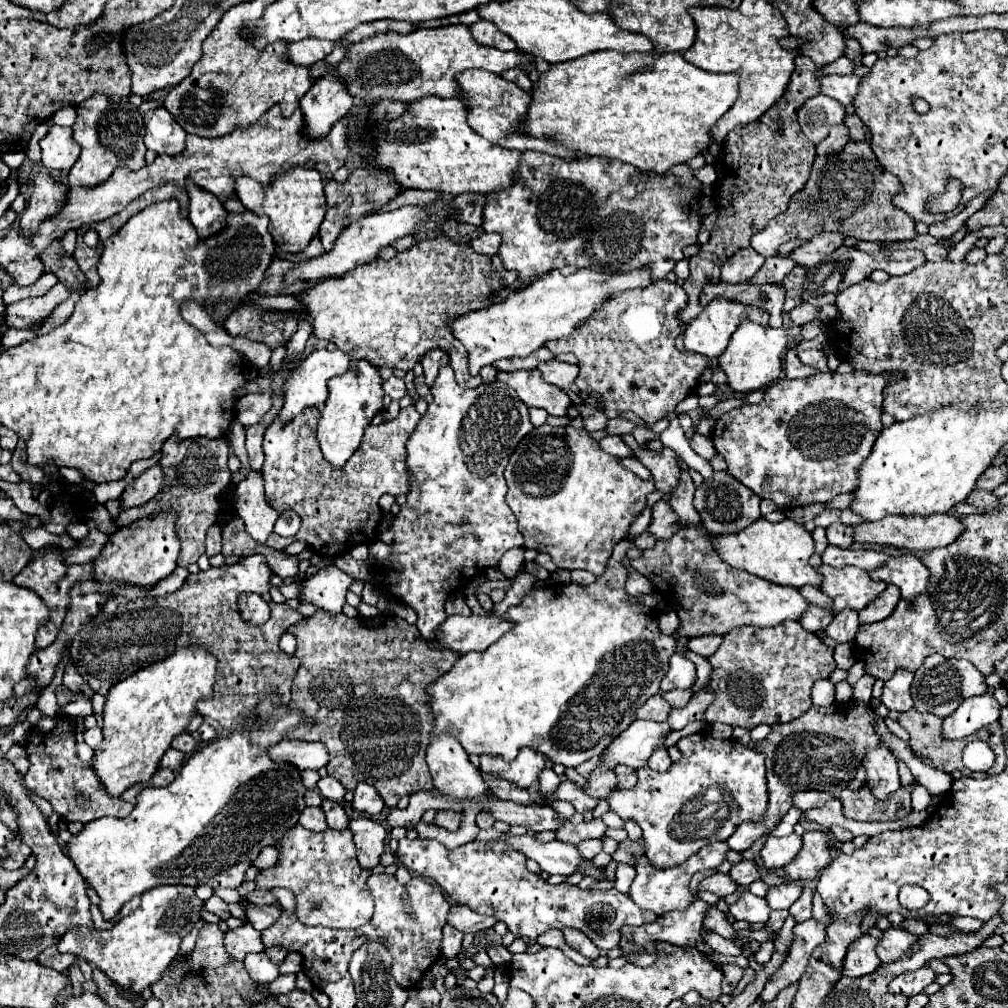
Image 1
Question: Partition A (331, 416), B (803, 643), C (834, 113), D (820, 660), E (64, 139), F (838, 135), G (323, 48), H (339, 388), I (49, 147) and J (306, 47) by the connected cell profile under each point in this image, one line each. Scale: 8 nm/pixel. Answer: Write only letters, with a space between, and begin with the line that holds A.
A H
B D
C
E I
F
G J

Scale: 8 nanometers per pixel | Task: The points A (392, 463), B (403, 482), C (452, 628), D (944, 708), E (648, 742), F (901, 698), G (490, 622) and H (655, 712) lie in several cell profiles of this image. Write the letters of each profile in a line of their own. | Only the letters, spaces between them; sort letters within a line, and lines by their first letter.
A B
C G
D
E
F
H

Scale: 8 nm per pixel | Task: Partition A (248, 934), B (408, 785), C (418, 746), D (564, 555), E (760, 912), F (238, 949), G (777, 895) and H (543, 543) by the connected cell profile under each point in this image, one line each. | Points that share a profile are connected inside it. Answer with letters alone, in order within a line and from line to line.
A F
B C
D H
E
G

